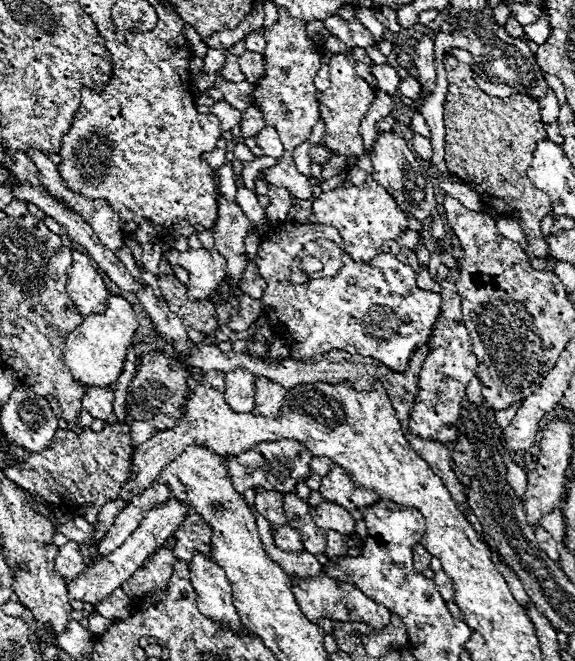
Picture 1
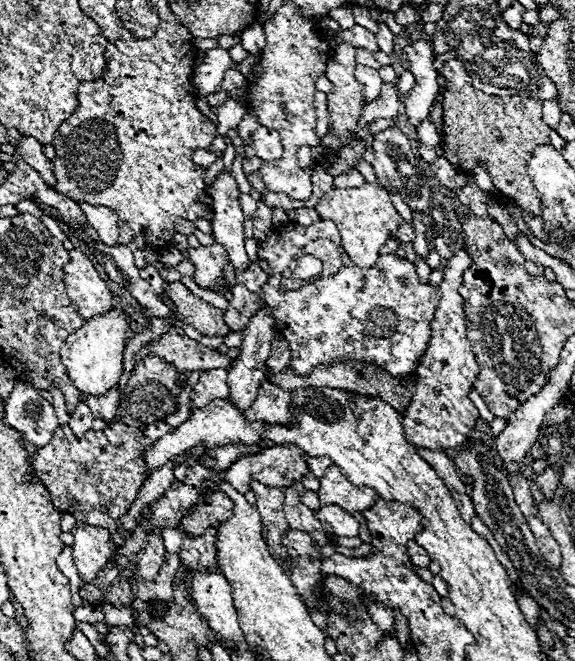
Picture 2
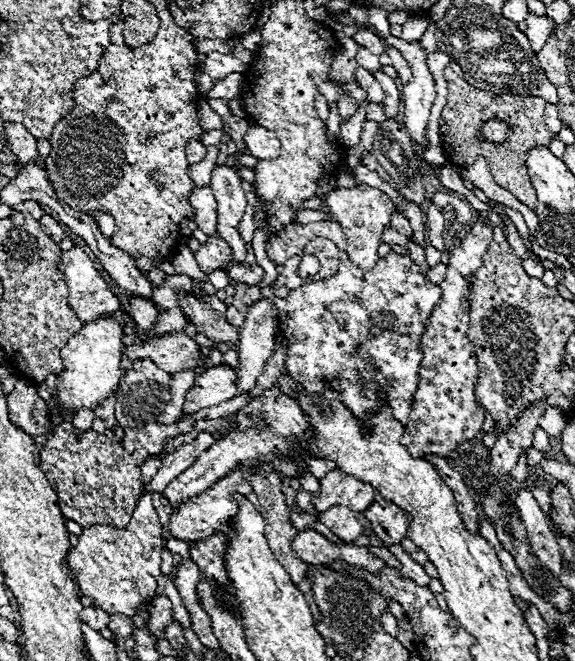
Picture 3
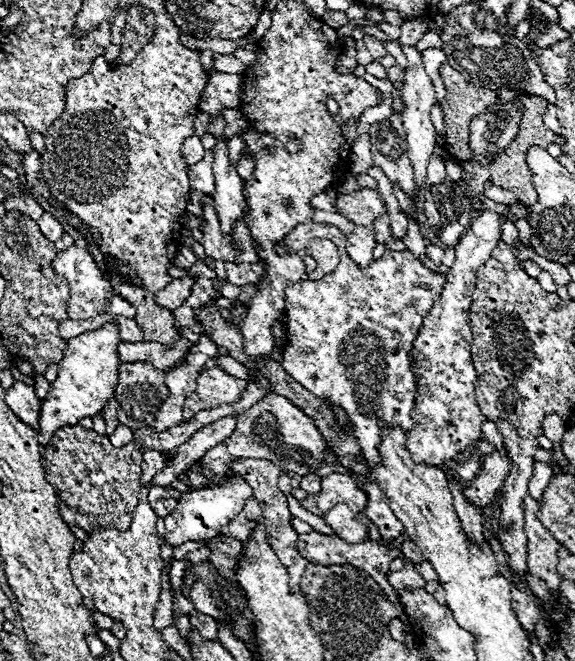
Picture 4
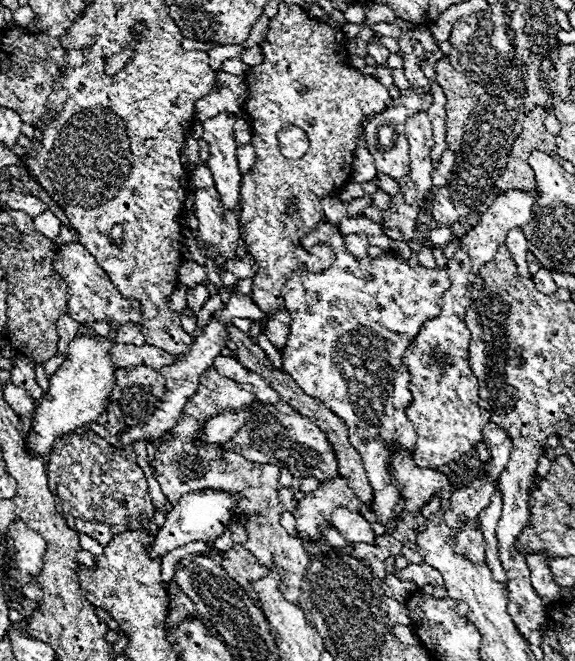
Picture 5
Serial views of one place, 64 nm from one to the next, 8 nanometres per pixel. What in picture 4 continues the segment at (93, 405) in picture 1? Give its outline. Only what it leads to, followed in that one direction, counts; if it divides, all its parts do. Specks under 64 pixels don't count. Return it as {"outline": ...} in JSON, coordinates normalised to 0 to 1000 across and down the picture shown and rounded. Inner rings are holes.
{"outline":[[[191,602],[191,608],[181,614],[181,620],[174,623],[177,626],[177,632],[184,635],[184,660],[195,660],[198,657],[198,651],[202,651],[202,644],[209,641],[205,638],[205,626],[203,617],[207,611],[198,605],[198,602]]]}

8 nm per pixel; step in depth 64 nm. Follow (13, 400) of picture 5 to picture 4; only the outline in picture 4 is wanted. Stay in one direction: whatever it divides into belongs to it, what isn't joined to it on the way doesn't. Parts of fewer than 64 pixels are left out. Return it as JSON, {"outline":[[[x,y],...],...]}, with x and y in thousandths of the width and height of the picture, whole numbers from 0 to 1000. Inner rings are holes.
{"outline":[[[24,578],[21,587],[10,590],[10,611],[17,614],[17,620],[38,632],[38,638],[45,638],[52,648],[66,651],[66,632],[70,632],[70,602],[63,599],[59,587],[38,581],[38,578]]]}

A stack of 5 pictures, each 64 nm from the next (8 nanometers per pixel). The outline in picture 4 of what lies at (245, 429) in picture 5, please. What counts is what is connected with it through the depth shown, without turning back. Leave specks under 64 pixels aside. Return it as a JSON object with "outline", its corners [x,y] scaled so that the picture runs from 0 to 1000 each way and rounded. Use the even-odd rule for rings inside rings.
{"outline":[[[480,593],[463,596],[452,608],[445,608],[435,620],[414,626],[414,644],[393,669],[365,678],[351,702],[365,717],[393,717],[397,705],[407,693],[442,693],[442,696],[470,696],[494,714],[515,714],[522,720],[546,717],[557,705],[567,702],[567,669],[546,635],[504,611],[497,602]]]}

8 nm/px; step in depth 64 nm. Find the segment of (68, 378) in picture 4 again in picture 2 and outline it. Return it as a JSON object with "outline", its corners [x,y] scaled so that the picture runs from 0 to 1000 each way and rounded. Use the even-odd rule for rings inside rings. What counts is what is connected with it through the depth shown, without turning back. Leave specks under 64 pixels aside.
{"outline":[[[191,469],[181,478],[163,478],[146,487],[139,499],[122,505],[104,530],[104,542],[115,554],[115,566],[125,581],[139,590],[143,605],[150,599],[177,599],[191,587],[205,584],[212,569],[212,536],[219,523],[219,502],[226,499],[226,481],[219,475],[205,475],[205,469]]]}

